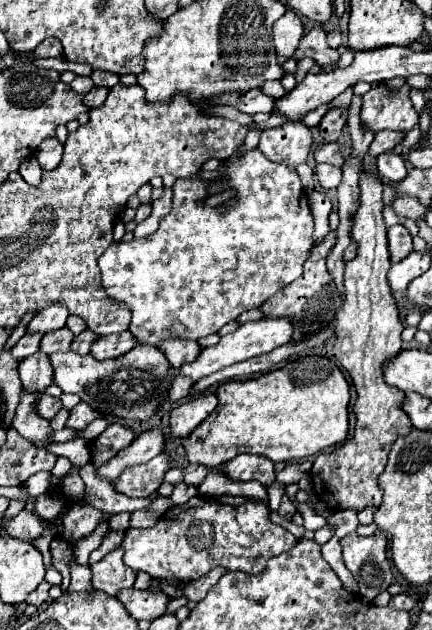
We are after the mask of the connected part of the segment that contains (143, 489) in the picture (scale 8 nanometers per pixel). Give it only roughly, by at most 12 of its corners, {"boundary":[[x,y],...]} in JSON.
{"boundary":[[163,452],[129,468],[113,484],[129,498],[147,498],[171,468]]}

